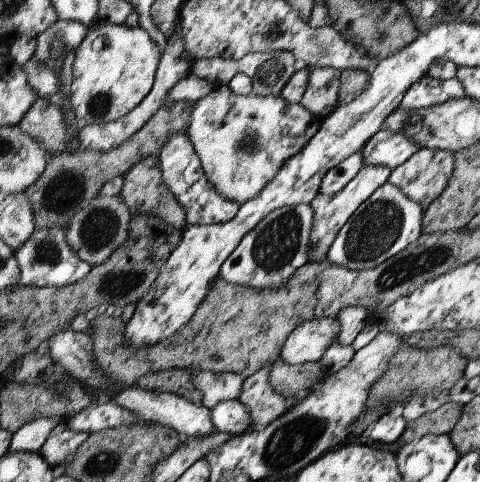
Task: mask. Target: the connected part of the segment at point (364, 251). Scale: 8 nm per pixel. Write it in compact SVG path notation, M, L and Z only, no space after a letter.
M388 181L357 209L349 223L341 229L325 259L330 265L342 266L350 271L374 269L421 236L424 212L420 205Z

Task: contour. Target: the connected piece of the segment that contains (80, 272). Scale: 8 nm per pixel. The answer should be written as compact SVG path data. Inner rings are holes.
M54 224L48 229L36 229L30 239L15 251L20 266L18 285L22 287L62 287L66 288L82 281L91 272L92 266L82 261L68 242L66 228Z

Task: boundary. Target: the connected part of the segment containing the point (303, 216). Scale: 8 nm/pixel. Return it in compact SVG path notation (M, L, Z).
M310 204L283 207L266 216L254 231L241 240L239 248L225 261L220 276L228 283L237 283L258 291L277 290L311 258L311 233L314 225L314 210Z

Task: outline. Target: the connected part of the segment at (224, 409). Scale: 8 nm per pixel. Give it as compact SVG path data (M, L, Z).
M237 399L226 400L209 409L209 416L216 431L230 435L243 435L252 417L249 410Z

